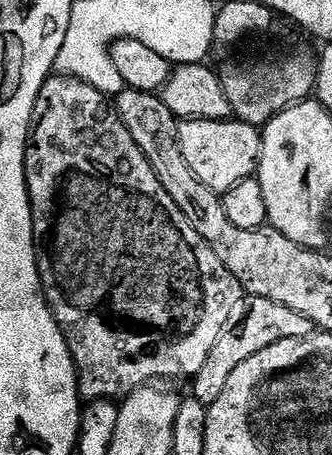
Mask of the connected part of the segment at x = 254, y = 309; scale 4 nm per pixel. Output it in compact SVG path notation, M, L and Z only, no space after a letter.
M244 295L234 306L222 334L218 334L218 342L214 342L214 350L210 350L210 358L206 358L206 366L191 381L191 395L203 404L218 402L218 394L222 394L230 374L234 374L237 366L242 366L246 358L258 354L258 350L266 350L266 346L274 346L274 342L282 342L282 338L302 338L314 331L310 318L302 318L294 310L282 306L282 302L270 302L270 298Z

